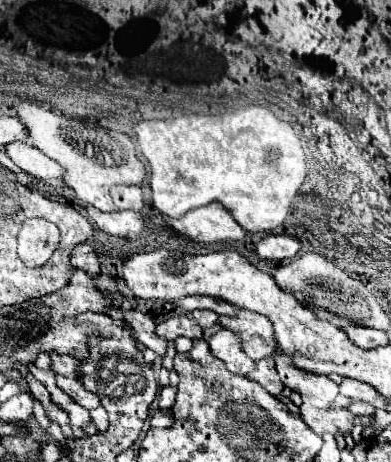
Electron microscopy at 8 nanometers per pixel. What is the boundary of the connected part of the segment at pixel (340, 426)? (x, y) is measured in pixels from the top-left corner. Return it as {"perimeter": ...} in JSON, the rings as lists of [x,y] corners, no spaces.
{"perimeter":[[[278,350],[278,354],[274,358],[276,358],[276,368],[278,368],[278,374],[280,374],[280,380],[302,396],[300,416],[302,416],[304,424],[312,432],[318,432],[320,436],[332,434],[334,438],[346,436],[346,434],[352,432],[355,418],[360,419],[364,428],[372,428],[374,426],[374,415],[356,415],[350,412],[348,408],[330,408],[332,400],[336,398],[336,384],[328,376],[312,376],[308,372],[302,372],[302,370],[294,368],[294,364],[290,364],[290,358],[286,358],[286,354],[282,354],[280,350]]]}

